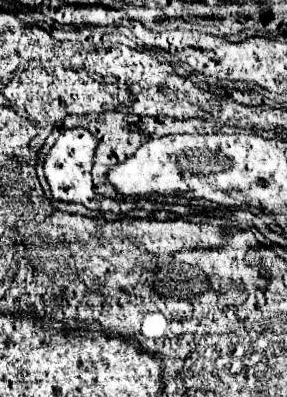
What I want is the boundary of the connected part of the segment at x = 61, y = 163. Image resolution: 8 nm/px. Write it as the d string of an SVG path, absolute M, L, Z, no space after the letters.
M71 128L65 130L59 140L55 142L55 146L51 148L51 152L45 158L45 176L47 182L51 186L53 198L55 200L63 200L63 202L79 202L91 210L109 210L109 212L129 212L131 210L131 202L123 202L123 200L113 200L107 198L105 206L103 206L103 198L93 190L93 180L91 180L91 168L93 168L93 158L95 158L95 146L97 146L97 138L83 128Z

